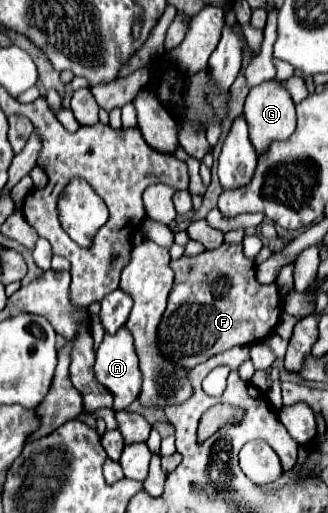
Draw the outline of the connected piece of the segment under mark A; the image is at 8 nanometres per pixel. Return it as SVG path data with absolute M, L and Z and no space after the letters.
M125 326L117 330L117 334L107 334L97 350L95 366L93 366L95 378L101 386L105 386L113 394L113 410L125 410L133 400L137 400L141 392L141 370L139 370L139 358L133 348L133 336Z

